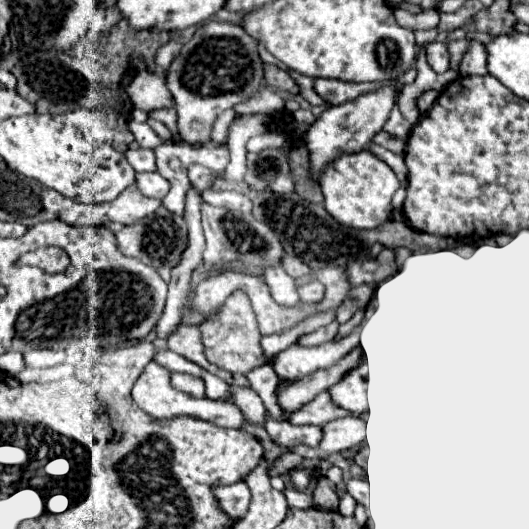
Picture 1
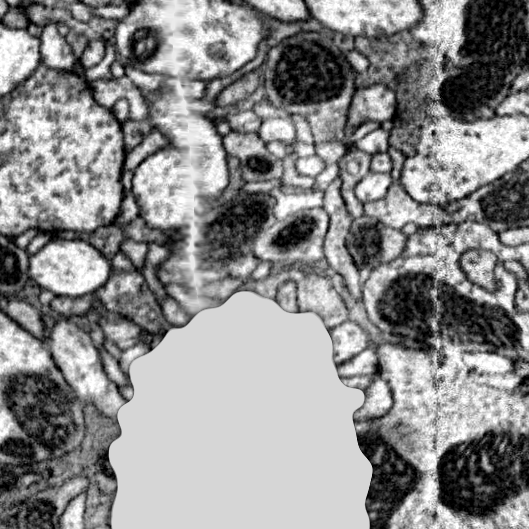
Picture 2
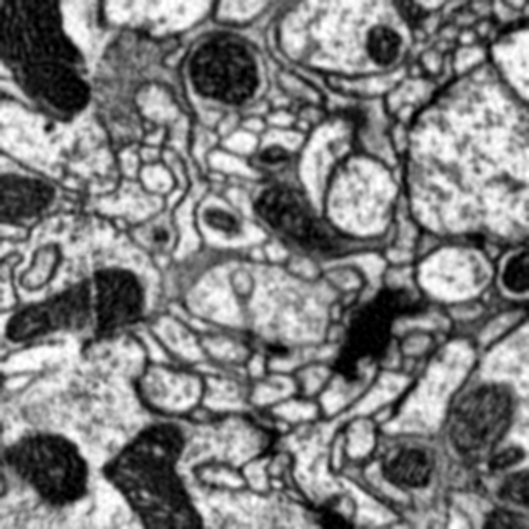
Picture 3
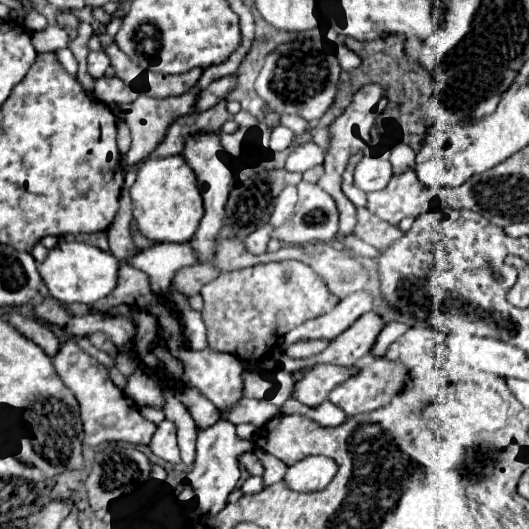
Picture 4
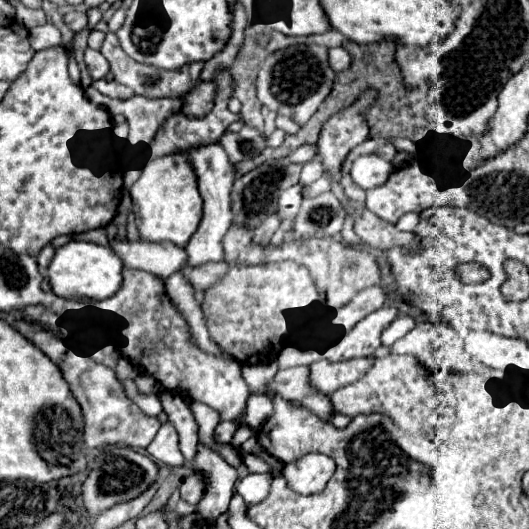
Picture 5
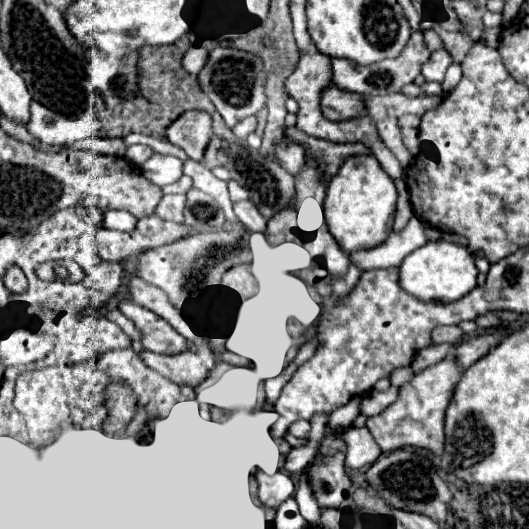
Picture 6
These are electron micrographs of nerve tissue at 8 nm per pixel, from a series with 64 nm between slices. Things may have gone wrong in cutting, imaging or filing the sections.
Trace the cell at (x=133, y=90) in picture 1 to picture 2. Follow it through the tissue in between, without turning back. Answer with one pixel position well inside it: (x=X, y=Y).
(x=377, y=104)

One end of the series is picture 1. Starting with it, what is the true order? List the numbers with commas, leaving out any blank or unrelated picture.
1, 2, 3, 4, 5, 6

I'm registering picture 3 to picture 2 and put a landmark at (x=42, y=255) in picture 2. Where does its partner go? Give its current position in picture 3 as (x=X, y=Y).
(x=486, y=260)

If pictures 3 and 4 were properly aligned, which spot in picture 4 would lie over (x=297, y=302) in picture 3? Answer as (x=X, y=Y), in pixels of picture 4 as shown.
(x=231, y=302)

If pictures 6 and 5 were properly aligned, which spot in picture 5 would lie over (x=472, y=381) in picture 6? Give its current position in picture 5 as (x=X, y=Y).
(x=56, y=381)

